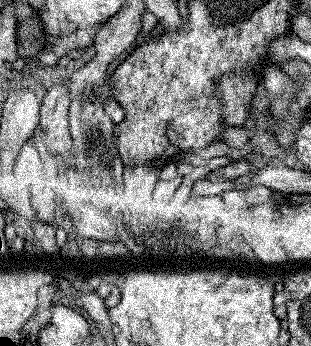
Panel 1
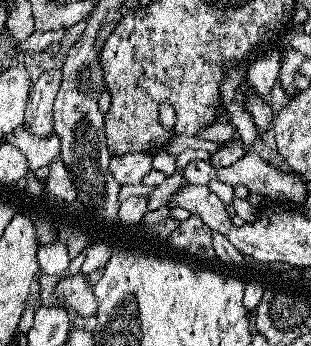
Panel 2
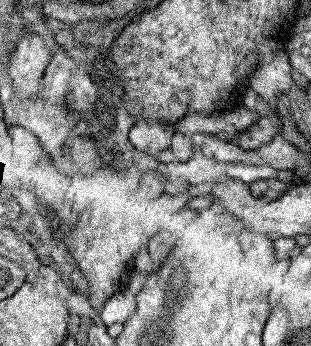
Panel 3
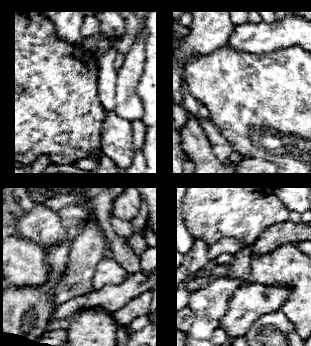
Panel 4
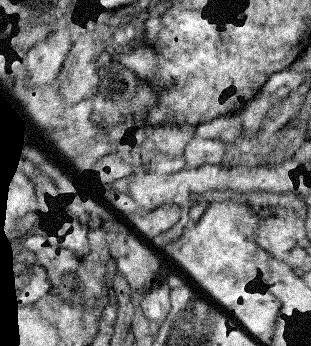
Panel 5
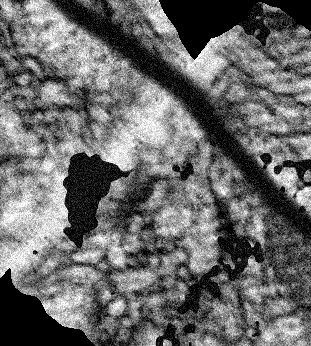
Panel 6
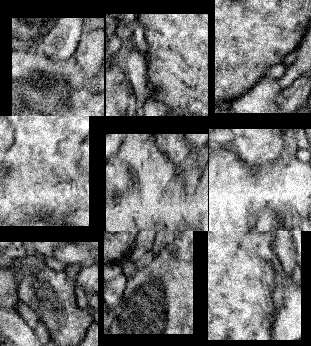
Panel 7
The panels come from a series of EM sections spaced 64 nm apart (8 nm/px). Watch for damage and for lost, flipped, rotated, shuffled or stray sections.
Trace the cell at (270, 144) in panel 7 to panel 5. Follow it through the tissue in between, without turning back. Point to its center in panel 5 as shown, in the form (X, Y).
(253, 115)

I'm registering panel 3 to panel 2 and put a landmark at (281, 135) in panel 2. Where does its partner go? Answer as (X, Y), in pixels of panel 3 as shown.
(302, 121)

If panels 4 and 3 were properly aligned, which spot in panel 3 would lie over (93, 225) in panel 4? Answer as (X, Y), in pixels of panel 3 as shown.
(68, 119)

